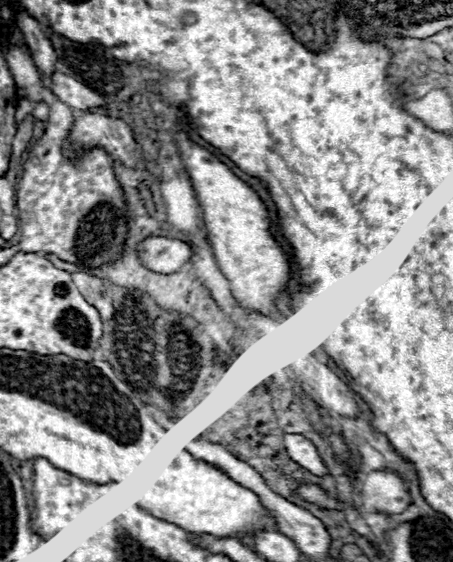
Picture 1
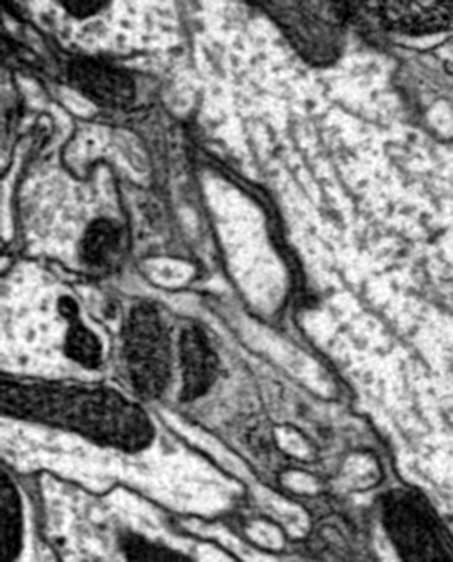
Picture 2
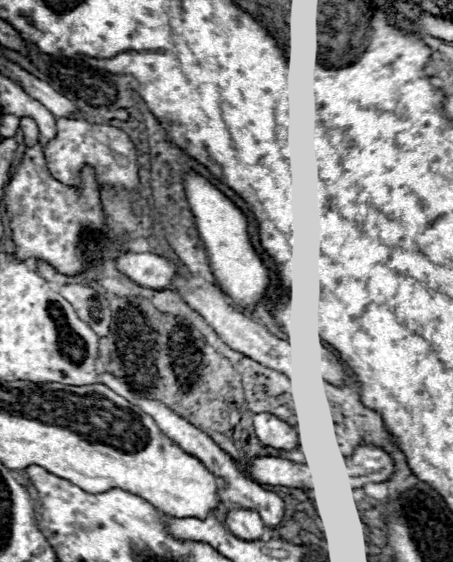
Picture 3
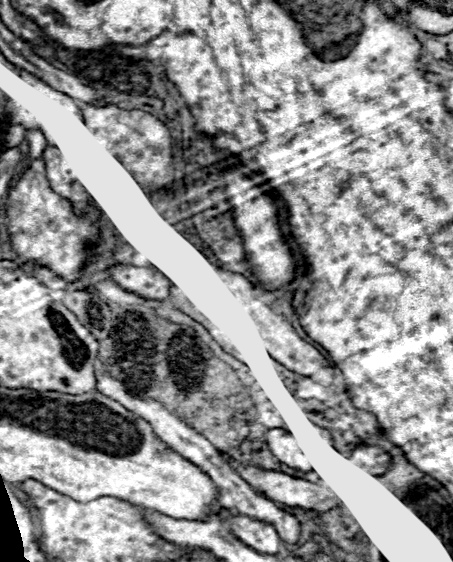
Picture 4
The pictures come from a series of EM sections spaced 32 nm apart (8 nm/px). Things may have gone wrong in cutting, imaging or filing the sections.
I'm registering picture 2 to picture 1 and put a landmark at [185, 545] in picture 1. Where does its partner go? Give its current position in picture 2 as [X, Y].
[174, 527]

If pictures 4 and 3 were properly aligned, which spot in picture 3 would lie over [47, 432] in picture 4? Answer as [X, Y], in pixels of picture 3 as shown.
[47, 421]

